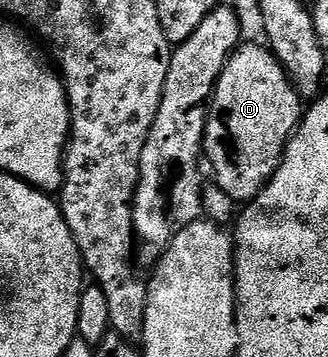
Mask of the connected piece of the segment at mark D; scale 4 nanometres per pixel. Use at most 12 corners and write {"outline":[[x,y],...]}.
{"outline":[[268,45],[230,54],[204,161],[248,204],[275,176],[303,99]]}

